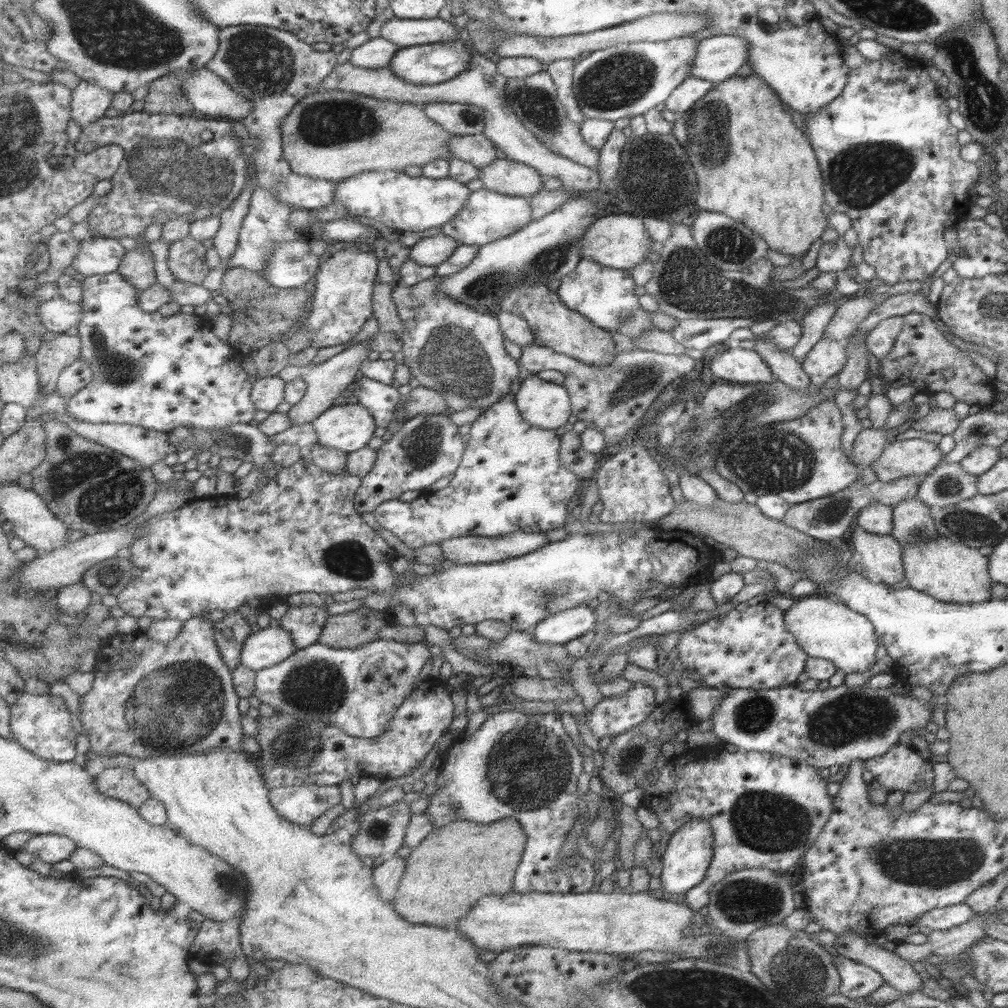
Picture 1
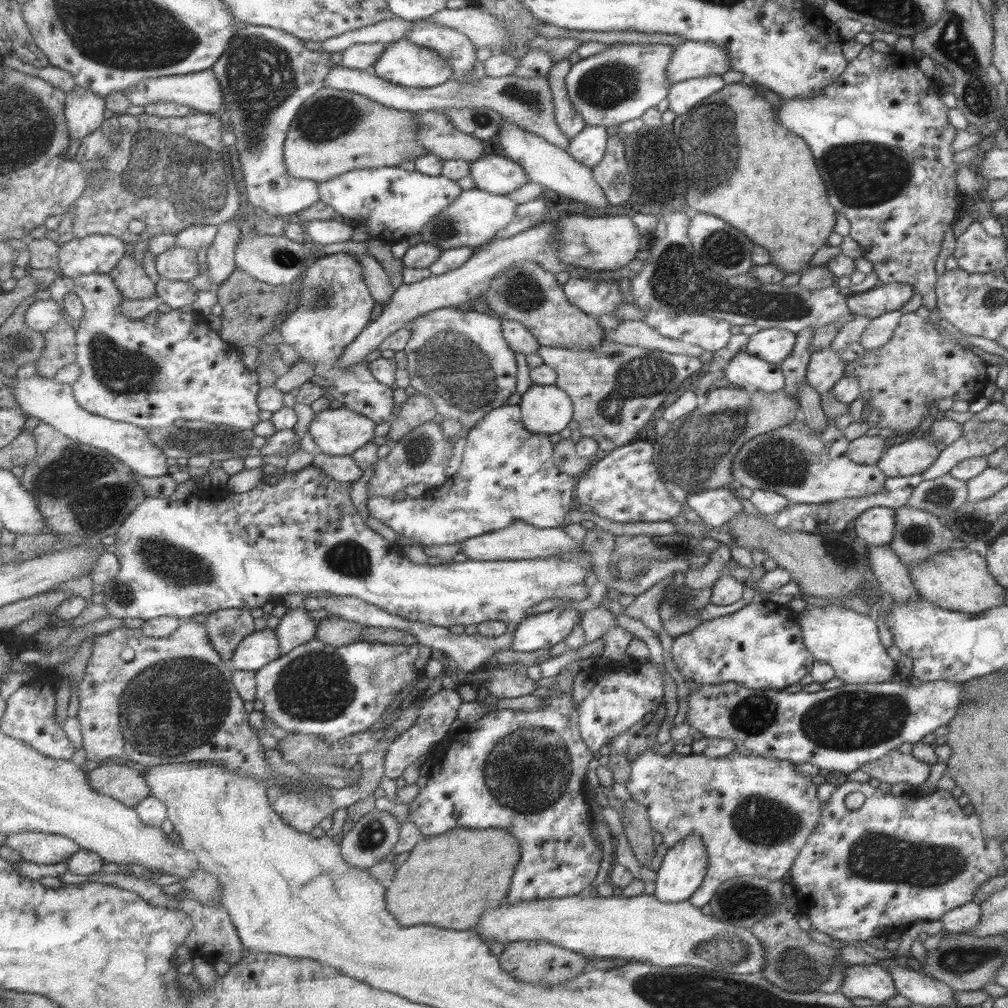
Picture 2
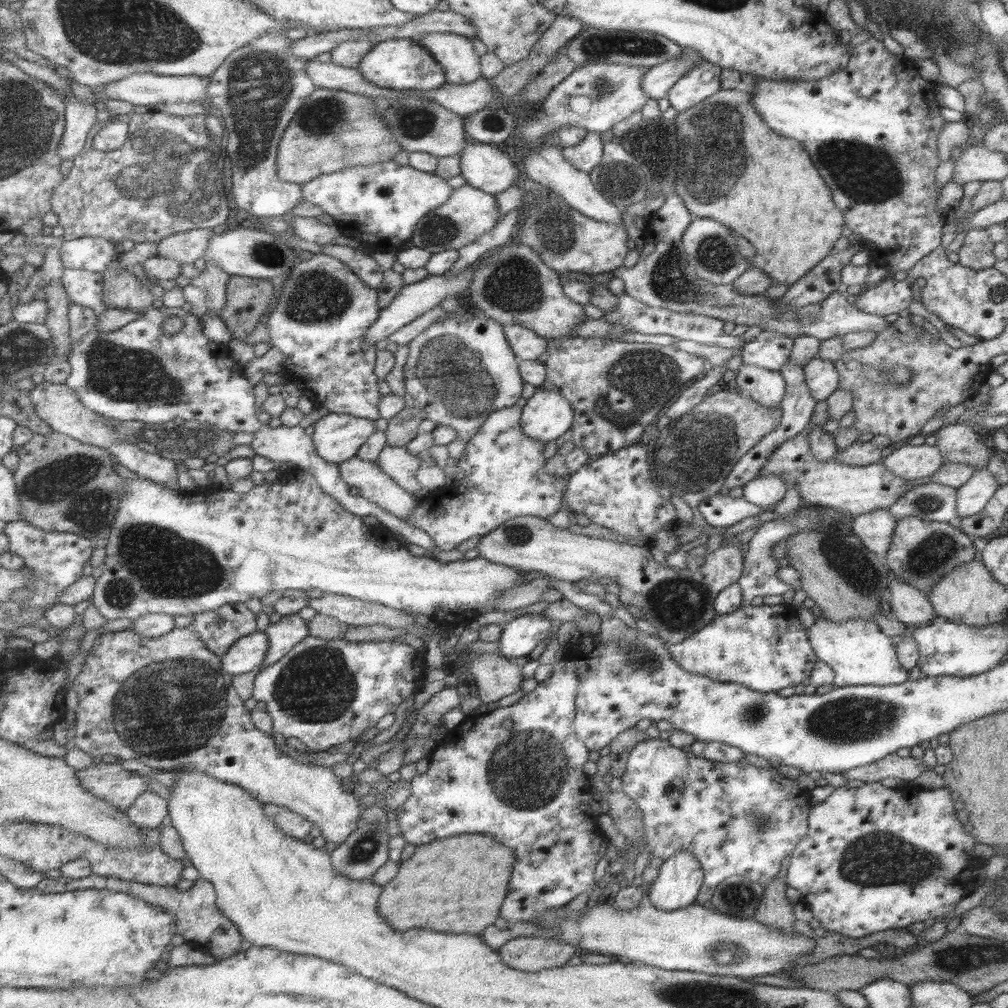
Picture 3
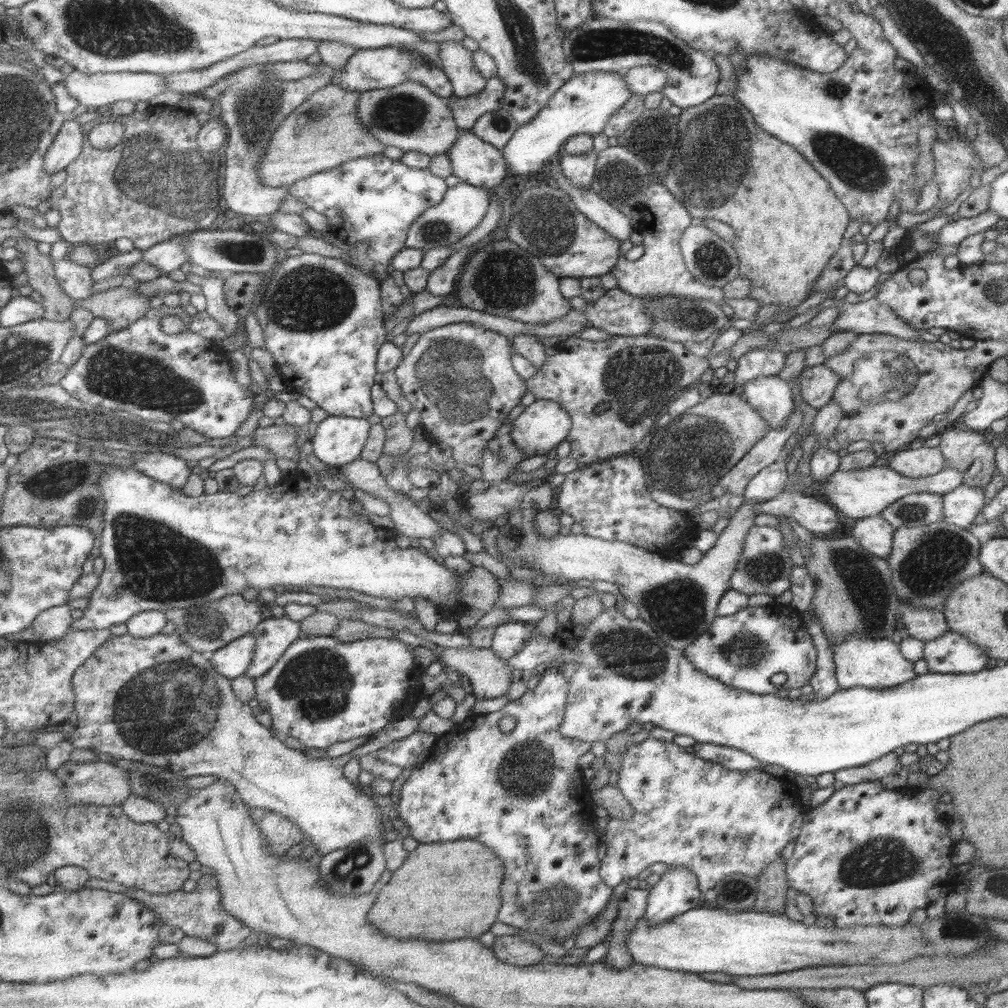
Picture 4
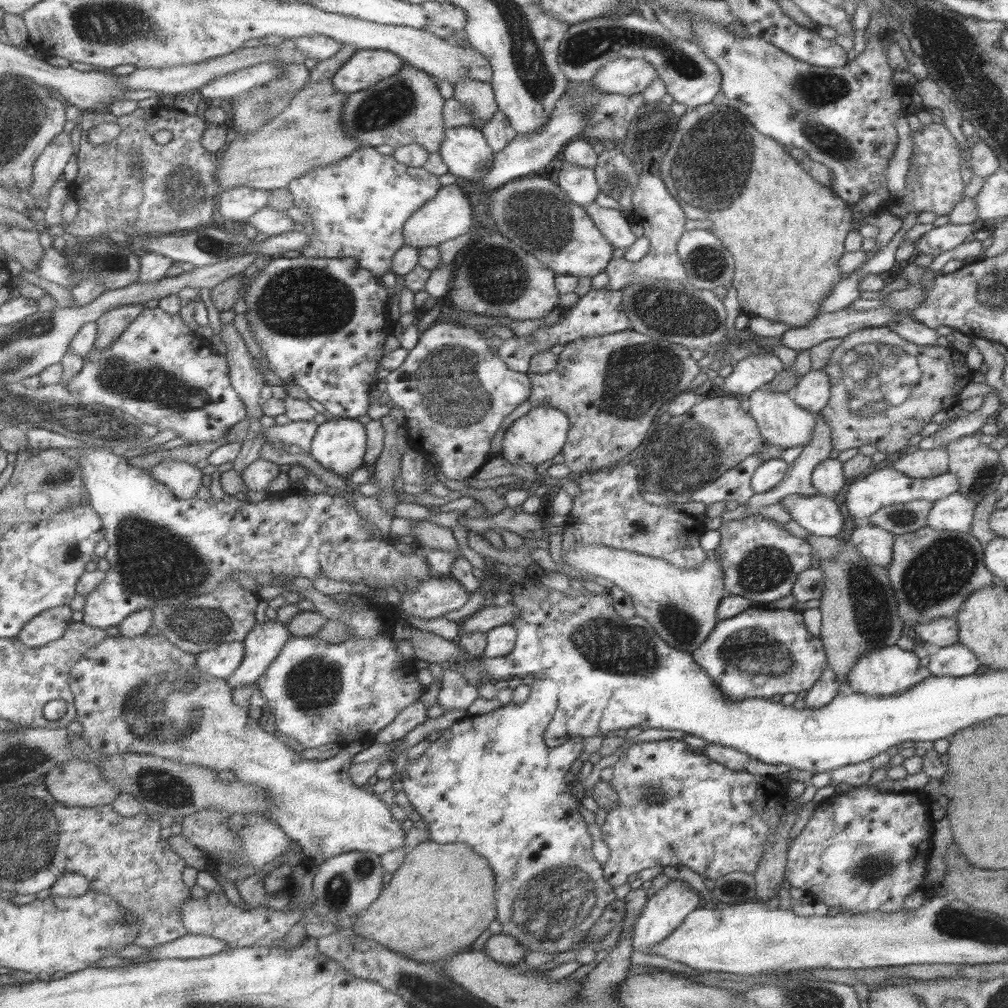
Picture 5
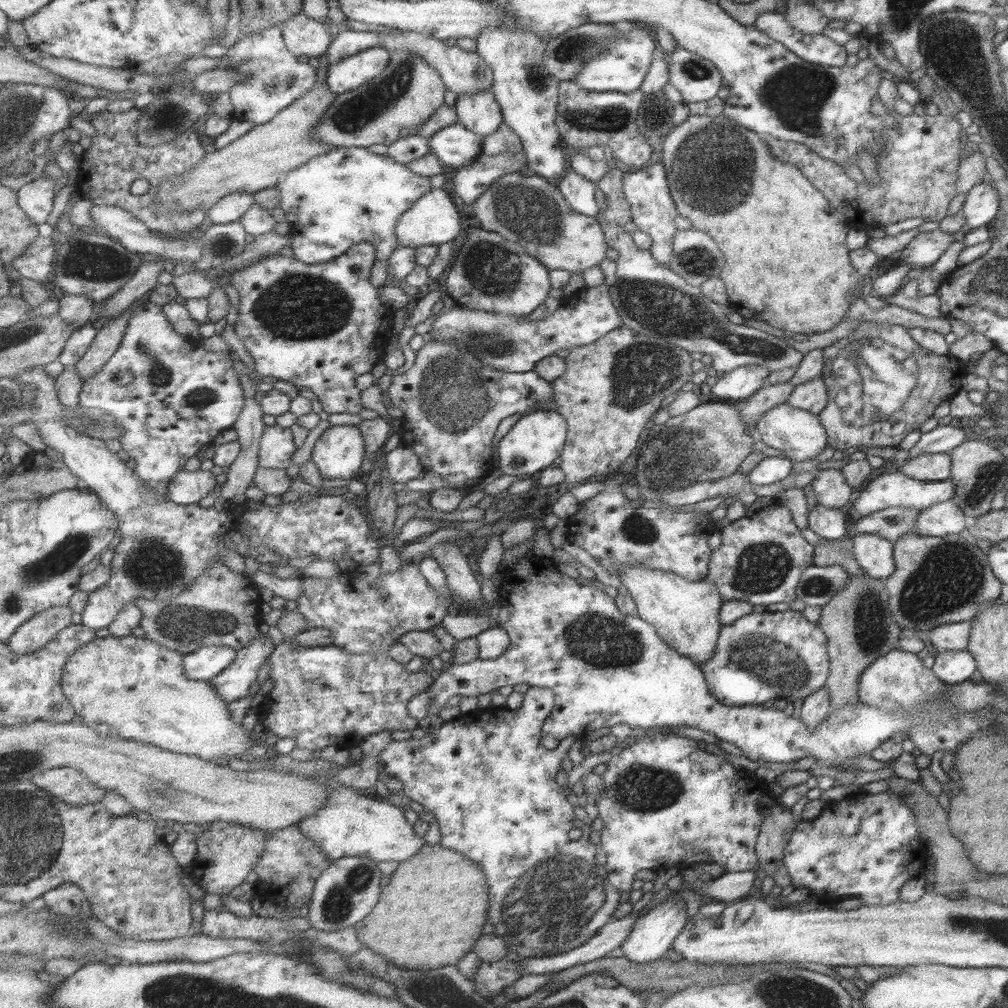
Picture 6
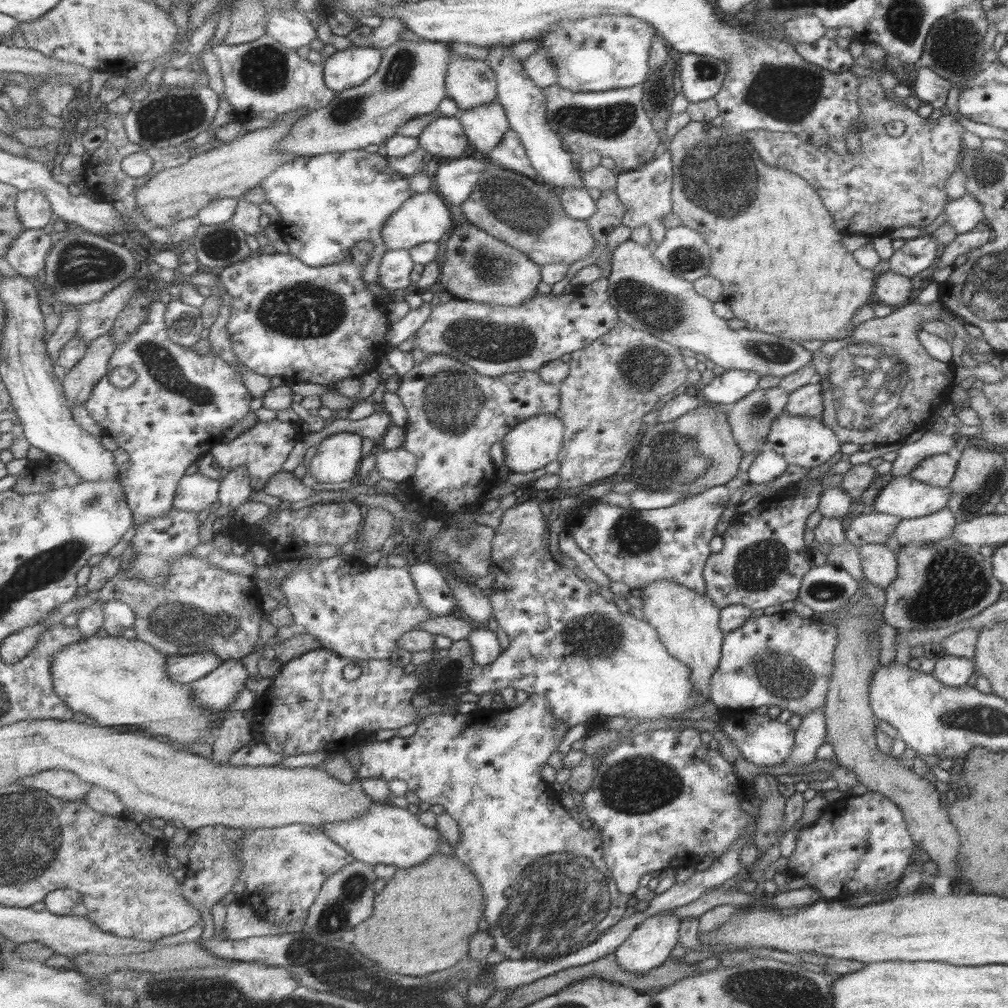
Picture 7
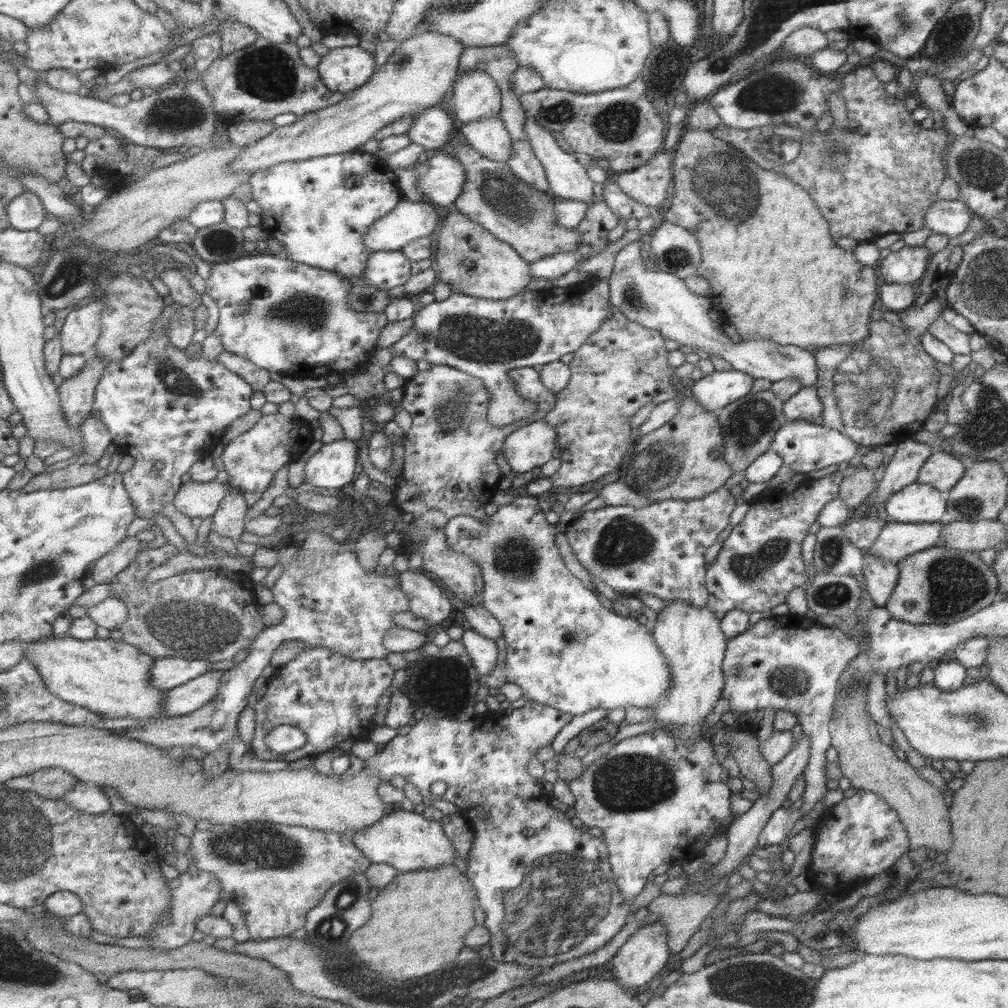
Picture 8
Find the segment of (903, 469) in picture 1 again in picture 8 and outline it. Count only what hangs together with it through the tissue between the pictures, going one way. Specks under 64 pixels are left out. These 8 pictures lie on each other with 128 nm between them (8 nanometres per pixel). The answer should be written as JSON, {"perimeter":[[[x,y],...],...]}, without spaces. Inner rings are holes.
{"perimeter":[[[933,451],[919,468],[916,482],[930,485],[944,495],[963,476],[966,461],[945,451]]]}

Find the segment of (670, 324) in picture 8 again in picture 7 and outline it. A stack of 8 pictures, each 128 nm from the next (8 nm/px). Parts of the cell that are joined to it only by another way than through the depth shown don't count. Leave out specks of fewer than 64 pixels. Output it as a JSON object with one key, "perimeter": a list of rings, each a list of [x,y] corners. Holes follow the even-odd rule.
{"perimeter":[[[629,239],[612,252],[608,299],[616,307],[619,321],[636,330],[649,332],[674,348],[703,354],[709,365],[715,364],[725,370],[744,370],[759,376],[782,377],[803,368],[812,360],[812,353],[800,346],[799,342],[782,340],[746,327],[729,330],[727,320],[713,312],[711,300],[697,294],[687,280],[661,267],[653,258],[655,248],[652,241],[638,245]]]}

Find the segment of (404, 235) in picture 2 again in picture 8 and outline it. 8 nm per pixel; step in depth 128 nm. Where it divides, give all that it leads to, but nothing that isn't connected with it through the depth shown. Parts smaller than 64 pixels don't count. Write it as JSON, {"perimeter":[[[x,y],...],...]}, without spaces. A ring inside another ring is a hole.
{"perimeter":[[[360,152],[332,154],[299,162],[281,162],[251,177],[253,200],[263,210],[262,228],[284,244],[290,260],[319,269],[336,271],[345,277],[363,278],[367,262],[374,251],[365,247],[364,239],[377,220],[395,210],[403,200],[393,169],[373,153]]]}

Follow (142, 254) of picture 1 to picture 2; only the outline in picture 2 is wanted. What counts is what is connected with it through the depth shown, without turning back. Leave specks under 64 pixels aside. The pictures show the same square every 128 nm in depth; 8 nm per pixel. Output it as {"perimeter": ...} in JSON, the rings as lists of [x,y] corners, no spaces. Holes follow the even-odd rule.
{"perimeter":[[[130,254],[125,256],[119,265],[110,273],[117,289],[129,300],[145,300],[158,294],[156,283],[147,276],[143,265]]]}

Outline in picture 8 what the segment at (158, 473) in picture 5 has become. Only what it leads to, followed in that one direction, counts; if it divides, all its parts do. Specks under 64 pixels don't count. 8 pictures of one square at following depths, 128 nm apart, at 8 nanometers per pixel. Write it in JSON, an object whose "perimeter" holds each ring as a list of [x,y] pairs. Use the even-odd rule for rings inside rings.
{"perimeter":[[[194,482],[183,484],[174,506],[190,518],[209,518],[219,510],[221,501],[232,492],[229,482]]]}

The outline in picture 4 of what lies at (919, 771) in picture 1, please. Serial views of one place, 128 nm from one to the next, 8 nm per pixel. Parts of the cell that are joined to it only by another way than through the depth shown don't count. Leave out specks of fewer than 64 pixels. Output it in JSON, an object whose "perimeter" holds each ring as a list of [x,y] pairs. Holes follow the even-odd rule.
{"perimeter":[[[892,752],[881,756],[878,760],[864,765],[842,768],[834,772],[834,780],[844,785],[860,782],[879,781],[887,774],[896,774],[903,767],[897,763],[897,756]]]}

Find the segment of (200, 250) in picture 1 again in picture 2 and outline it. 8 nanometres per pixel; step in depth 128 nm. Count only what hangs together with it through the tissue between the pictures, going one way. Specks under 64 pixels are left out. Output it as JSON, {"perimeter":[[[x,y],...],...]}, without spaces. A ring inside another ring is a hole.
{"perimeter":[[[174,247],[156,257],[155,268],[160,278],[189,282],[199,275],[197,252]]]}

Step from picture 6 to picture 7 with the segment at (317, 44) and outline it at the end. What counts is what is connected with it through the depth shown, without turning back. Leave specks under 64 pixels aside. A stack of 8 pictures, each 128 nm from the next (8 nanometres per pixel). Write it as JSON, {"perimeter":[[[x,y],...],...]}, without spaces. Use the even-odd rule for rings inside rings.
{"perimeter":[[[275,10],[267,15],[267,30],[279,42],[289,48],[297,49],[311,44],[317,37],[317,28],[304,12],[293,10]]]}

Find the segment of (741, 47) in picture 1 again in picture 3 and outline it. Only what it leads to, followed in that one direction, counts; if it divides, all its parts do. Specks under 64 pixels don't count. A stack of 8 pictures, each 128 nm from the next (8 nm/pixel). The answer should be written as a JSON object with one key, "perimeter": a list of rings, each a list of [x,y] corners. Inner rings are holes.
{"perimeter":[[[683,47],[683,54],[679,54],[679,58],[662,62],[645,71],[645,76],[641,77],[641,90],[654,99],[666,98],[673,83],[703,60],[705,58],[701,58],[695,50]]]}

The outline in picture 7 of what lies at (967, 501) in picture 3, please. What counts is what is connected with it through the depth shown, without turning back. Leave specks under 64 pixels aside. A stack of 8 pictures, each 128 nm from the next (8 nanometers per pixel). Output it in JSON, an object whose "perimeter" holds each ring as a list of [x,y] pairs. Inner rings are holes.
{"perimeter":[[[943,506],[937,512],[931,512],[925,516],[901,519],[884,544],[891,552],[897,553],[909,542],[913,544],[937,542],[952,536],[951,531],[956,524],[955,516],[951,514],[947,506]]]}

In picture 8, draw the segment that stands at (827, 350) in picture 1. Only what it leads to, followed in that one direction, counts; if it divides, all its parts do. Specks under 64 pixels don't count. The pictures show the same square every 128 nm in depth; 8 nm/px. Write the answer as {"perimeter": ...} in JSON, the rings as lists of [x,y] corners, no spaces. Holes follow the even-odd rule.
{"perimeter":[[[815,385],[803,386],[783,401],[782,413],[786,420],[818,422],[822,413],[822,404]]]}

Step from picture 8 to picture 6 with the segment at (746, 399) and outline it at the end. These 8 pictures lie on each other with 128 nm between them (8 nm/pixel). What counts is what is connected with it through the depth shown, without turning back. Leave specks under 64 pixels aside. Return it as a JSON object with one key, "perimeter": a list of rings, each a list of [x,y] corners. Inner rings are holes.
{"perimeter":[[[789,382],[762,385],[747,399],[747,404],[738,410],[741,422],[745,422],[745,426],[749,430],[755,428],[755,422],[759,420],[759,416],[767,408],[771,408],[775,404],[781,404],[781,402],[786,402],[789,393],[793,389],[794,387]]]}

